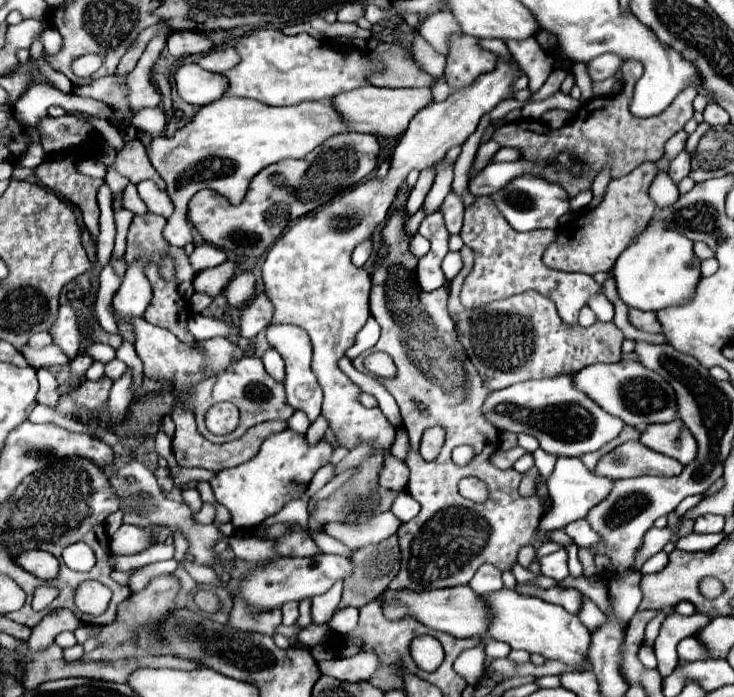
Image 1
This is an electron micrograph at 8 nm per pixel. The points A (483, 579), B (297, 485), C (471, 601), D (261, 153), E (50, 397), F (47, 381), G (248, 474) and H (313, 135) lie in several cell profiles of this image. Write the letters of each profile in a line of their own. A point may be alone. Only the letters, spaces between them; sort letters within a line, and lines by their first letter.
A
B G
C
D H
E F

